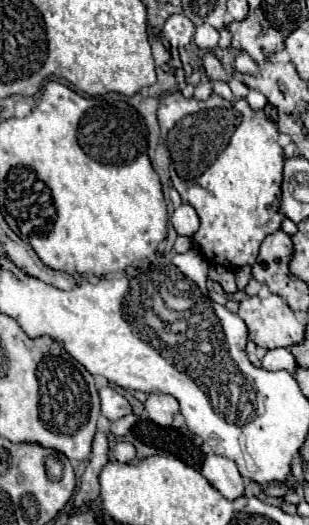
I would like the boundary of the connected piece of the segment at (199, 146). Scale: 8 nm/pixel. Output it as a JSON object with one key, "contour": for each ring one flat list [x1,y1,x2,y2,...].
{"contour":[[173,92,161,98,157,120,161,126,161,138,167,142,169,152,179,152,173,154,177,176,189,186,195,186,195,190,181,190,181,194,183,200,187,200,197,210,201,220,201,226,193,236,197,250,207,258,209,264,219,264,229,270,237,270,245,264,253,266,265,236,281,230,281,222,285,220,279,210,285,156,283,148,277,144,279,134,275,124,263,114,263,110,249,108,249,102,243,98,229,102,217,94,211,94,207,100,197,100,185,98,181,92]]}

